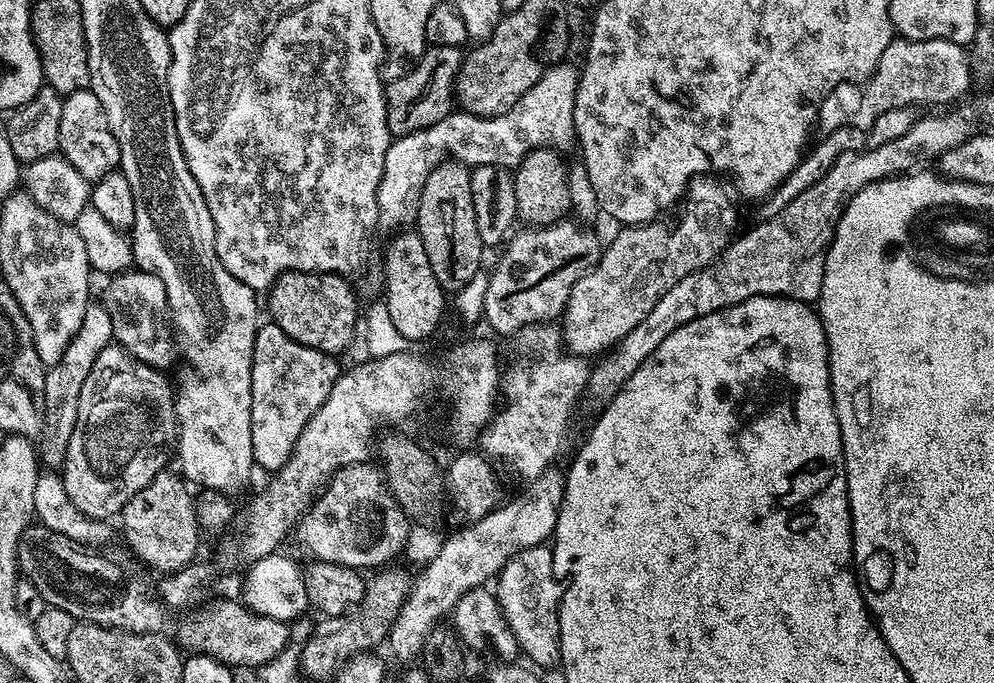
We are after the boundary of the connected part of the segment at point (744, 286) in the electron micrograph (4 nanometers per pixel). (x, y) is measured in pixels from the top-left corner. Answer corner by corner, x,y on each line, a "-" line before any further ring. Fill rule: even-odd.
948,112
945,116
921,115
914,126
910,126
902,138
894,138
894,142
886,142
874,150
842,154
842,158
838,158
834,166
830,166
814,186
810,186
810,190
798,194
782,214
757,223
757,228
745,236
737,235
712,263
686,274
682,282
670,286
670,290
654,302
654,310
650,310
650,314
646,314
646,318
642,318
642,322
638,322
638,326
620,340
611,354
601,359
605,360
597,368
595,365
591,369
587,391
601,396
601,401
611,400
632,377
634,370
638,370
638,366
642,366
642,362
646,362
646,358
650,358
650,354
654,354
654,350
658,350
658,346
662,346
678,326
686,326
686,322
694,322
694,318
714,314
755,296
819,301
824,258
828,254
828,245
832,243
834,226
841,223
848,205
855,201
859,192
879,180
911,173
921,166
931,165
928,164
931,160
932,163
939,161
942,154
962,146
962,142
972,135
974,128
971,122
960,112

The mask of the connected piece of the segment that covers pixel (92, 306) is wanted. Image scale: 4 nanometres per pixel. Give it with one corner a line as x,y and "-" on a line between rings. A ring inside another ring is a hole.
90,302
86,306
86,318
82,318
82,326
78,326
78,334
70,338
70,346
66,346
62,358
58,358
58,362
45,371
44,434
39,437
38,452
43,463
48,463
51,469
60,470
64,467
66,450
78,422
78,402
82,398
82,386
86,386
86,378
90,378
90,370
94,370
98,354
102,354
102,350
113,343
113,330
114,322
103,303

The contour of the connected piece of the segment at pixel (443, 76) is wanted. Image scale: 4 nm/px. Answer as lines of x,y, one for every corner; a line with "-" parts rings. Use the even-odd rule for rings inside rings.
428,46
399,78
387,81
388,130
393,137
426,130
426,126
434,126
434,122
442,122
442,118
452,115
456,81
465,57
465,53
454,46

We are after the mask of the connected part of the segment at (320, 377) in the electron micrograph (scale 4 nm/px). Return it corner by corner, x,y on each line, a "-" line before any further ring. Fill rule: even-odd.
265,322
257,327
252,351
252,459
259,467
261,464
269,468
269,473
275,474
291,458
304,427
324,405
334,382
341,374
341,365
336,365
336,360
335,355
294,342
294,338
285,334
277,324

